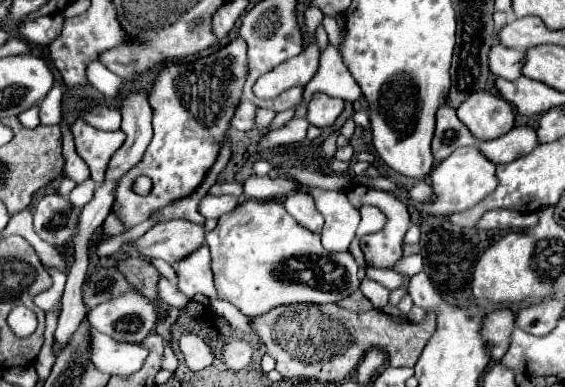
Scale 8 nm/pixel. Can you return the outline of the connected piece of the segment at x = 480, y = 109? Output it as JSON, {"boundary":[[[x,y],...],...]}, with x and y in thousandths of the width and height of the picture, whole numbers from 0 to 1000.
{"boundary":[[[865,235],[830,245],[809,282],[816,318],[837,344],[844,364],[869,364],[912,323],[912,292],[901,261]]]}

